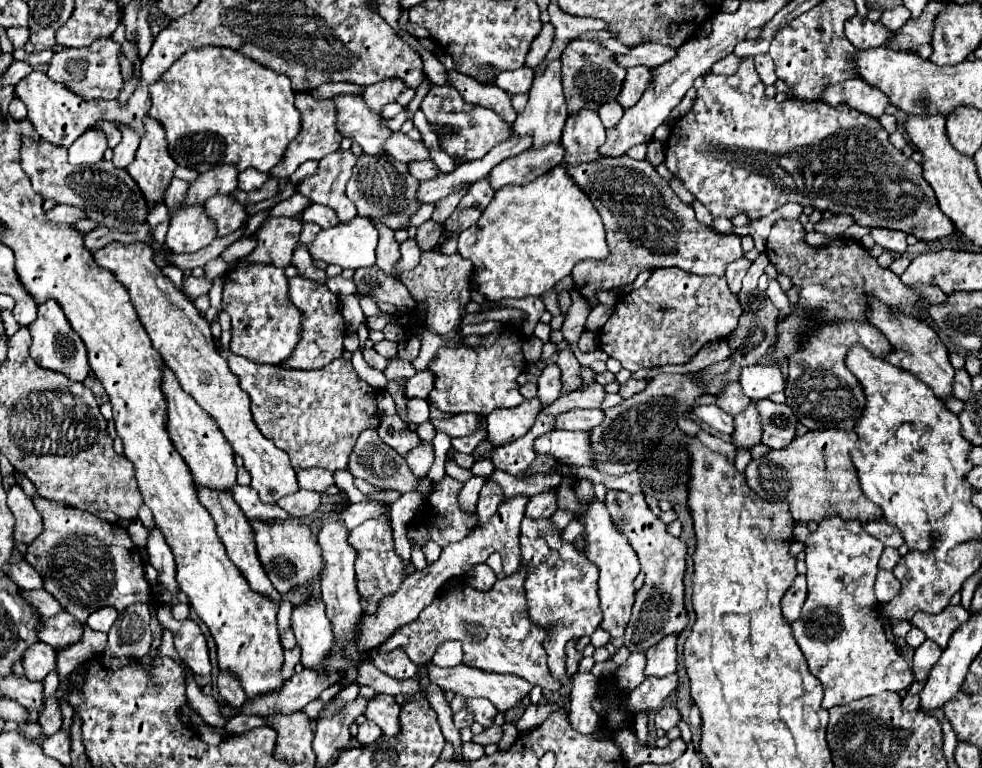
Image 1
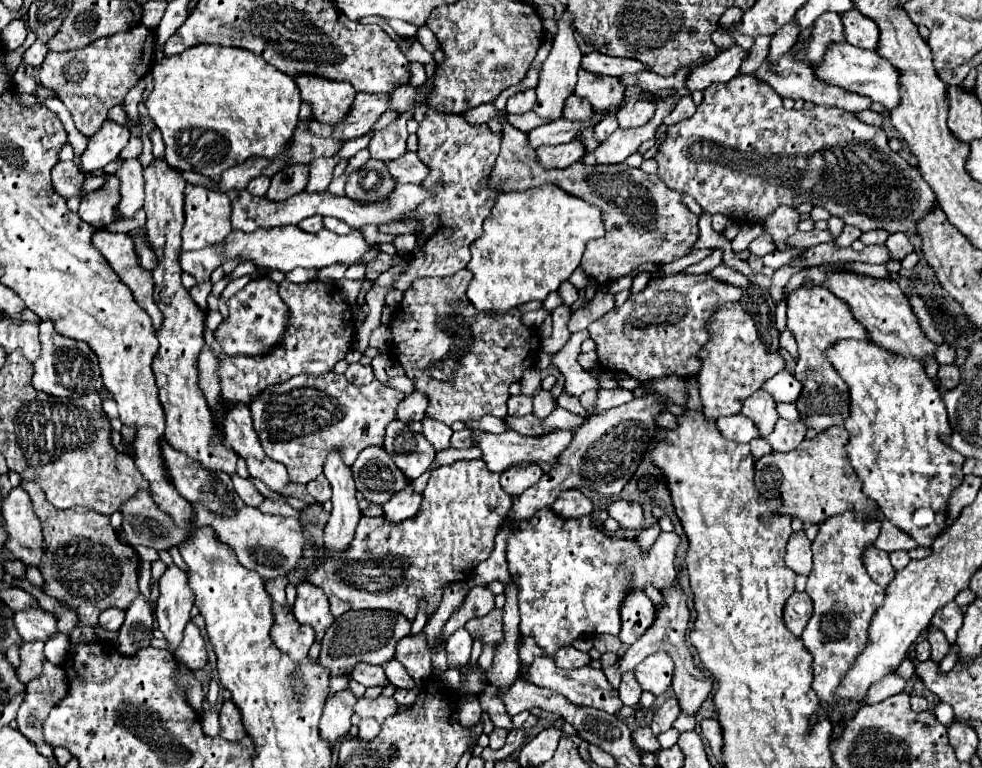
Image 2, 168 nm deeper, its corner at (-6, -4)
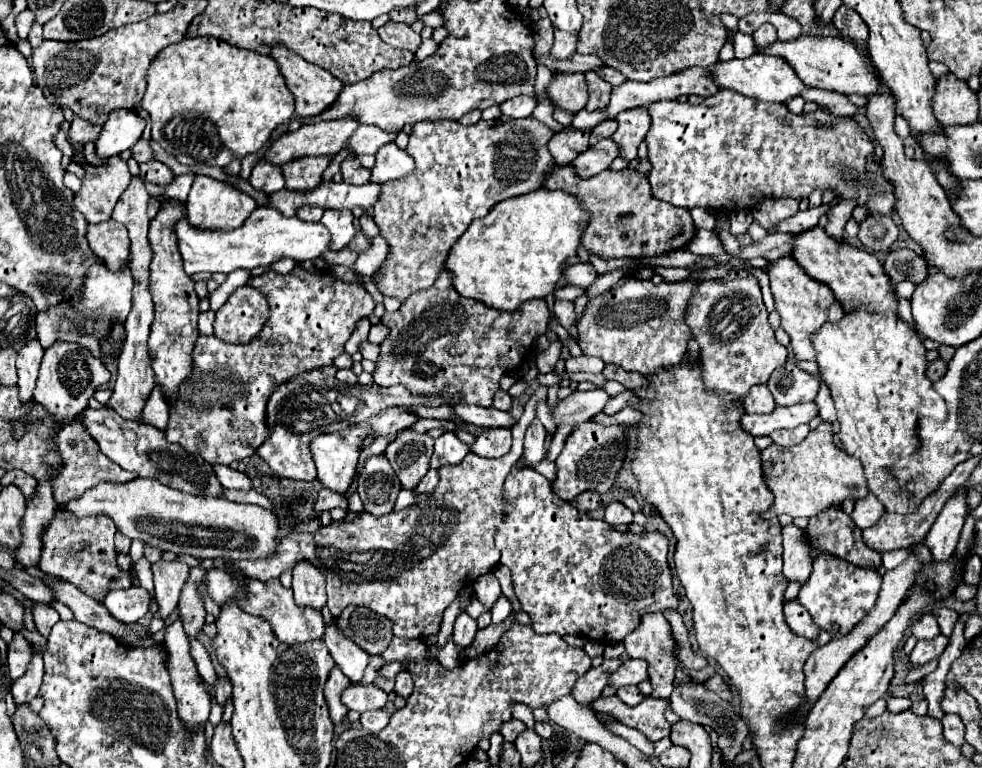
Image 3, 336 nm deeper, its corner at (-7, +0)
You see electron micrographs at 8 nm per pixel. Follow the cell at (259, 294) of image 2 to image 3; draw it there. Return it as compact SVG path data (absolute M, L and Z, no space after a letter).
M252 286L236 288L216 312L214 336L228 344L248 344L264 328L268 312L268 300L260 290Z

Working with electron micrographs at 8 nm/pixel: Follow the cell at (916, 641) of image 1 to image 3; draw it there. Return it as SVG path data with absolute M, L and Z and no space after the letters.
M942 634L938 638L934 638L934 640L918 640L916 648L910 654L910 662L916 664L916 666L922 666L922 664L930 662L932 658L940 656L944 652L946 644L948 644L948 638L942 636Z

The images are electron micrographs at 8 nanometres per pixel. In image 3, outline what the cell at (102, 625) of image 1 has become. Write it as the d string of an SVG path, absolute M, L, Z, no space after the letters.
M132 586L128 590L112 590L104 598L104 606L116 620L128 624L140 620L148 612L150 592L142 586Z

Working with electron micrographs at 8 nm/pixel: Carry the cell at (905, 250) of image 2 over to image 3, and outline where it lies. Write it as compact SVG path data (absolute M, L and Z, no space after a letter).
M898 248L888 252L884 268L894 282L912 280L914 284L918 284L926 278L926 260L910 248Z

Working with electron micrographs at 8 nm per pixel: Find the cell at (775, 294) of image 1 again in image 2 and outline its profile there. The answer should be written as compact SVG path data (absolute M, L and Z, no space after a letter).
M783 332L783 334L781 334L779 346L781 346L783 350L787 350L787 352L797 360L797 344L795 344L795 338L793 338L789 332Z

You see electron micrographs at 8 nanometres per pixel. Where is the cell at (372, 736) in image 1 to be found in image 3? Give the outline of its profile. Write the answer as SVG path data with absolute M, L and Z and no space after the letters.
M372 710L372 712L364 712L360 716L362 728L368 732L380 732L390 720L390 714L386 710Z

